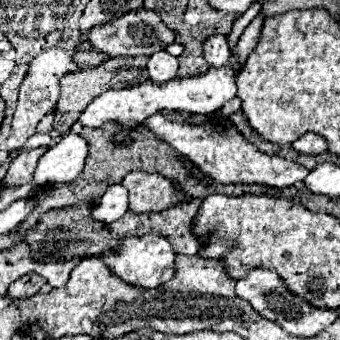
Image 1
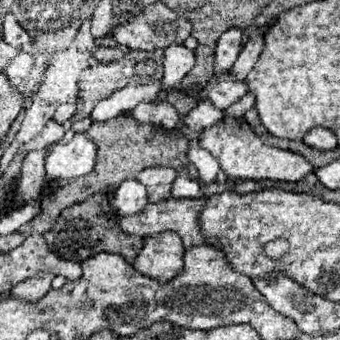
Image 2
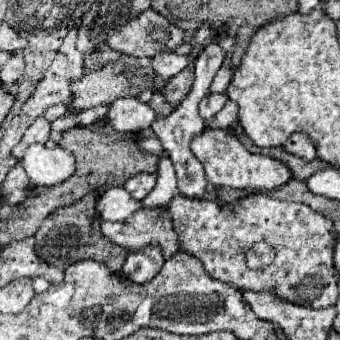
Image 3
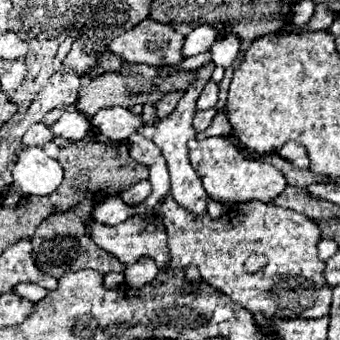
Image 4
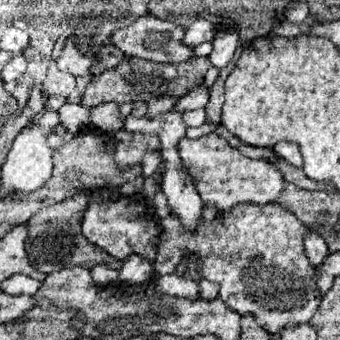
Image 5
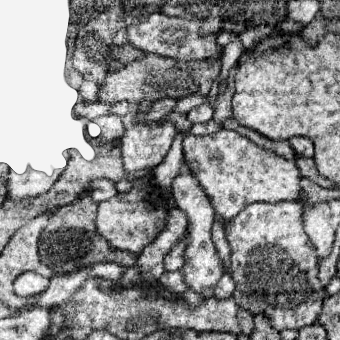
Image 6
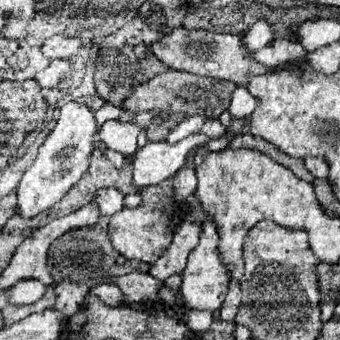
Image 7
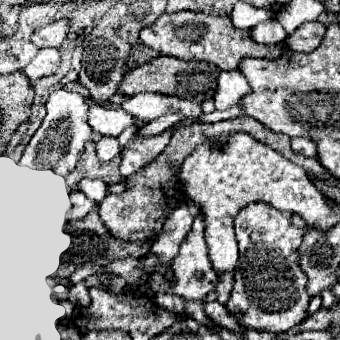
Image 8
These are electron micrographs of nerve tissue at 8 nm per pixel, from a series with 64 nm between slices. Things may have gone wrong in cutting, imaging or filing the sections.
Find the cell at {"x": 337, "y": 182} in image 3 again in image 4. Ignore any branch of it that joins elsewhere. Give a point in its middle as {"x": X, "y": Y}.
{"x": 326, "y": 191}

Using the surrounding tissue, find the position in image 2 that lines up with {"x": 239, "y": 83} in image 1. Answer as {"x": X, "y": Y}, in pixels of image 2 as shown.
{"x": 253, "y": 77}

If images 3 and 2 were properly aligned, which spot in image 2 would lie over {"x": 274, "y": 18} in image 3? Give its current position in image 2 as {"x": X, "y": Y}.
{"x": 288, "y": 11}

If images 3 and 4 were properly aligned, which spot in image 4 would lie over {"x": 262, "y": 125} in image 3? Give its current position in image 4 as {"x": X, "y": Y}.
{"x": 258, "y": 132}

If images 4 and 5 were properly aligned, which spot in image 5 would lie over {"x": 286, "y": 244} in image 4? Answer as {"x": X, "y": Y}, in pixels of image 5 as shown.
{"x": 278, "y": 242}

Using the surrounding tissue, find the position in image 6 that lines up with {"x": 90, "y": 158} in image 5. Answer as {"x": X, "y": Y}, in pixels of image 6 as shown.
{"x": 101, "y": 155}

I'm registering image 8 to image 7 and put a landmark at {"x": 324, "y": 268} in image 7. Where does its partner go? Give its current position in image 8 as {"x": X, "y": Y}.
{"x": 316, "y": 246}

